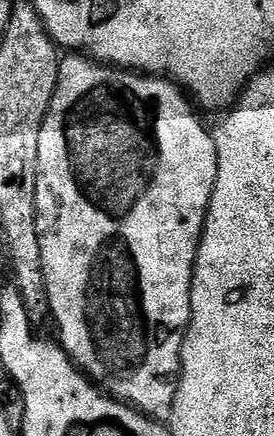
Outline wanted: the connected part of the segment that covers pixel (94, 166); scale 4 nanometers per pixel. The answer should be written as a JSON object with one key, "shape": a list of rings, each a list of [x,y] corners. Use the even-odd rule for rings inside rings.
{"shape":[[[72,52],[60,59],[60,71],[58,72],[58,84],[52,97],[52,103],[48,109],[46,120],[42,124],[42,136],[38,136],[38,172],[36,173],[36,219],[38,220],[38,244],[42,248],[42,268],[44,269],[44,279],[48,289],[48,304],[51,317],[56,317],[56,326],[60,329],[59,345],[63,346],[68,357],[71,358],[75,366],[80,367],[105,394],[118,399],[119,402],[127,402],[130,406],[135,406],[137,410],[147,414],[148,417],[157,420],[164,420],[171,415],[172,405],[176,399],[176,383],[180,381],[180,353],[184,347],[184,334],[188,330],[188,325],[192,319],[192,305],[190,296],[192,295],[192,273],[196,267],[196,257],[200,247],[200,237],[204,234],[204,222],[208,218],[208,205],[212,199],[212,193],[218,180],[218,152],[216,151],[215,137],[196,119],[196,114],[192,111],[193,103],[186,97],[185,91],[181,89],[175,81],[164,76],[149,76],[143,72],[133,72],[128,68],[117,68],[111,64],[105,64],[99,60],[93,60],[88,56],[81,56]]]}

